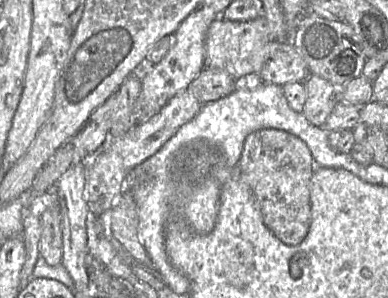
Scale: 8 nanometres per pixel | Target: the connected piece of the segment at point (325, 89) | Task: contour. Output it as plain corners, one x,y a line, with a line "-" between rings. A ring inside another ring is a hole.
311,74
305,81
307,99
303,115
315,126
325,126
326,120
340,101
340,89
328,80

